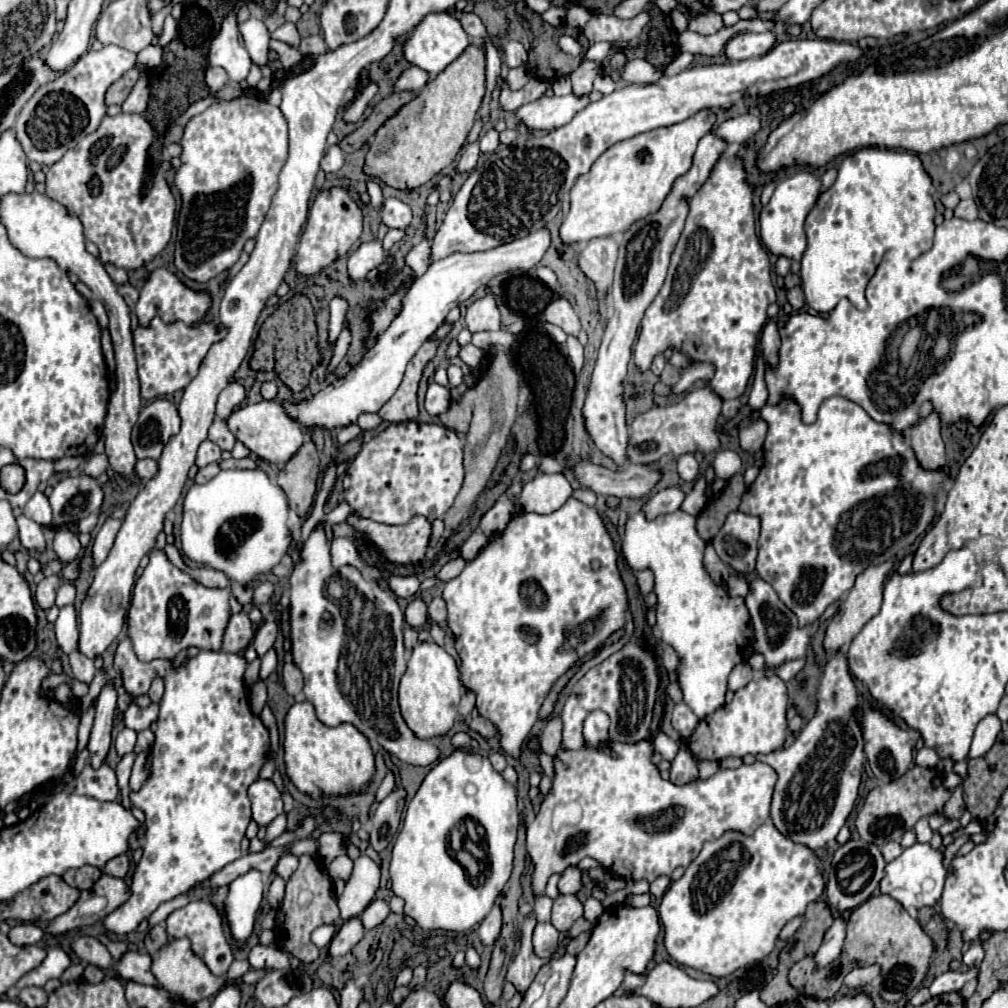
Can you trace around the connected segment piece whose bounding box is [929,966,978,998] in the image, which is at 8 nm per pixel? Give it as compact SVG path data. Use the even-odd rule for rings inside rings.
M973 966L966 973L950 970L934 979L929 986L932 998L943 993L960 991L969 980L975 979L978 974L977 966Z

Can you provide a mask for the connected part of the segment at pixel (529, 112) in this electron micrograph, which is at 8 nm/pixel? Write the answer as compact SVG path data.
M568 93L568 95L564 95L564 97L540 97L538 101L532 101L532 103L526 103L526 105L522 105L516 113L514 113L514 119L516 121L520 121L520 123L524 123L524 125L528 125L530 129L556 129L556 127L562 127L562 125L566 125L578 111L582 111L586 105L590 103L590 99L588 99L588 95L582 95L582 97L578 97L578 95L574 95L574 93Z

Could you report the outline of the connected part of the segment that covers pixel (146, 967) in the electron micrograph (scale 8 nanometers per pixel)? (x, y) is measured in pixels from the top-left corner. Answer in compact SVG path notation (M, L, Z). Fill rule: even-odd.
M126 951L118 961L116 961L116 971L120 973L122 979L126 981L138 981L146 985L156 985L156 979L150 971L152 957L142 951Z

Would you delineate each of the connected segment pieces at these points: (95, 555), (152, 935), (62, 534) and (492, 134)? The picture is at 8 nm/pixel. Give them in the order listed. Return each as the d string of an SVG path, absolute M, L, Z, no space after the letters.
M106 519L106 523L100 527L100 531L98 531L98 535L96 535L94 543L92 543L92 561L94 561L94 567L100 567L102 561L106 559L106 555L110 553L120 525L122 525L120 519Z
M162 925L152 927L152 929L148 931L148 935L146 935L144 943L146 943L148 953L150 953L150 955L154 955L154 953L156 953L162 945L166 945L166 943L168 943L168 933L166 933L166 927L162 927Z
M58 529L54 533L54 551L62 561L72 561L80 553L80 535L70 531L70 529Z
M490 127L484 135L482 135L482 139L480 139L480 151L484 151L484 153L492 153L492 151L496 151L498 147L500 147L500 139L498 139L498 131L494 129L494 127Z

